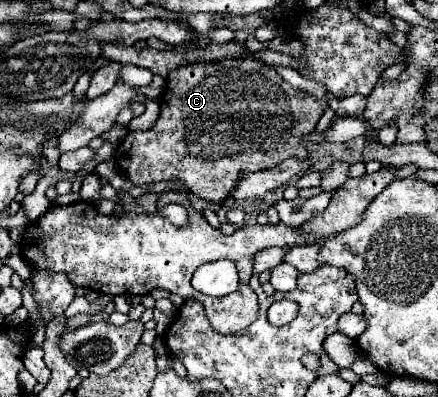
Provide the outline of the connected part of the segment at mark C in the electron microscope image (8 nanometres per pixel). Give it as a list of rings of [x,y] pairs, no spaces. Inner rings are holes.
[[[252,57],[194,63],[168,75],[158,121],[148,131],[130,131],[116,149],[116,163],[138,187],[176,177],[184,181],[194,195],[206,201],[222,201],[244,173],[272,169],[288,157],[296,157],[300,161],[306,159],[308,151],[304,147],[304,137],[314,131],[320,115],[322,109],[314,97],[290,87],[278,75],[276,67],[268,63]]]

